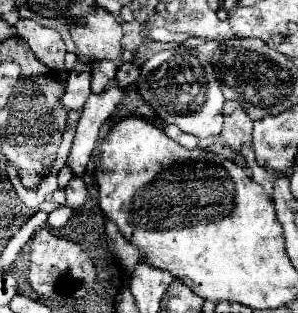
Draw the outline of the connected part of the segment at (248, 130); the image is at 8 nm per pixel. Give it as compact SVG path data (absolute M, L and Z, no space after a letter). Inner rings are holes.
M238 102L224 104L224 128L218 138L206 138L206 144L214 144L216 140L226 142L232 150L240 150L244 142L252 140L252 120L244 112Z

